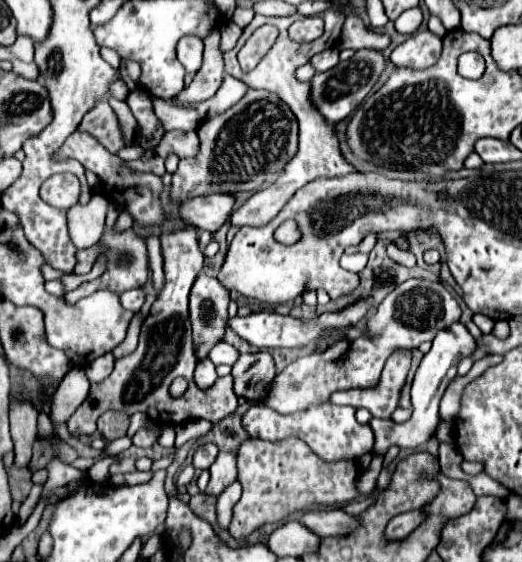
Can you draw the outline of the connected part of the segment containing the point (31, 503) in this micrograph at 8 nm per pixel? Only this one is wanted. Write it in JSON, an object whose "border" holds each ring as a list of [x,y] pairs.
{"border":[[[33,485],[33,489],[31,489],[31,493],[29,493],[29,497],[27,497],[27,501],[21,505],[21,509],[19,509],[19,515],[17,515],[17,519],[19,521],[27,521],[27,517],[31,515],[31,511],[35,509],[35,503],[37,503],[37,499],[39,499],[39,495],[41,495],[43,490],[43,485]]]}

